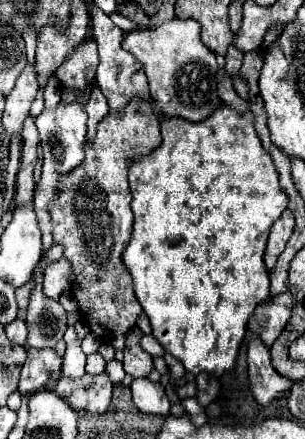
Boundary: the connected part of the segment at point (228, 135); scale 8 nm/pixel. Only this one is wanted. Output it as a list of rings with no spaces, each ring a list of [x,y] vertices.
[[[221,105],[201,123],[171,117],[161,121],[161,135],[163,143],[129,169],[135,223],[123,261],[133,275],[137,299],[149,317],[153,337],[163,343],[161,347],[177,357],[189,373],[205,371],[221,377],[235,365],[249,315],[269,297],[263,251],[271,225],[287,207],[287,195],[281,191],[277,169],[255,133],[251,111],[239,115]]]

